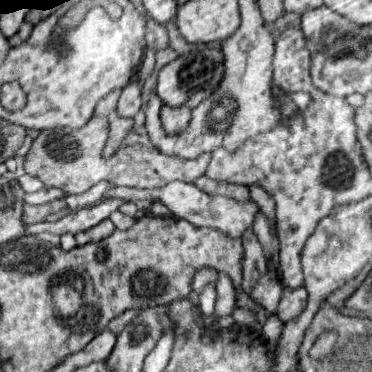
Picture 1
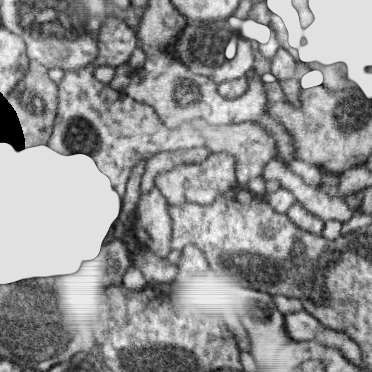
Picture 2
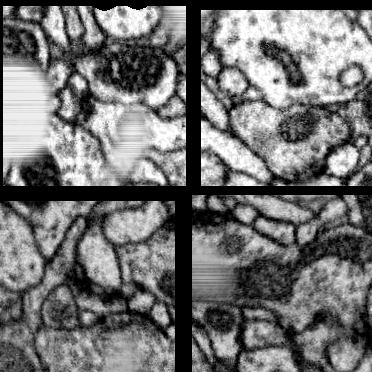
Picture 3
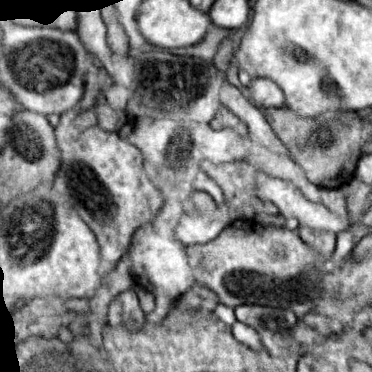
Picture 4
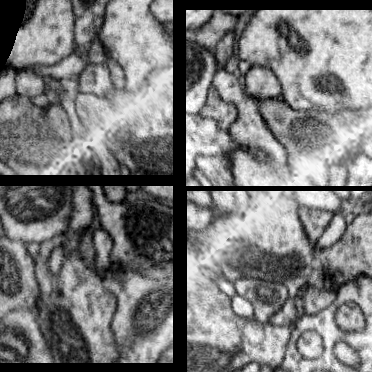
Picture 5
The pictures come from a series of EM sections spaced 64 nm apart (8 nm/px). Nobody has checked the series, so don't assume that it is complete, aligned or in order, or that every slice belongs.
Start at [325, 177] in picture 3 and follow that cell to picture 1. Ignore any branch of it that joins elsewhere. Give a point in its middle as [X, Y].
[45, 195]

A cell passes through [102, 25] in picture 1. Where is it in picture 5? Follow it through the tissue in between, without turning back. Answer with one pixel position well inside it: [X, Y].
[331, 51]

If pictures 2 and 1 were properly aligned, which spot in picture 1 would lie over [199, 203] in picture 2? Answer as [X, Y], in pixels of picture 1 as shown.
[204, 231]

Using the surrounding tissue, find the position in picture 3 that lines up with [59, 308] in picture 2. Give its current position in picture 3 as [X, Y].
[13, 357]

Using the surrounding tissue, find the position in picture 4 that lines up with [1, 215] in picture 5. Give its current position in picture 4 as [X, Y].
[17, 90]

